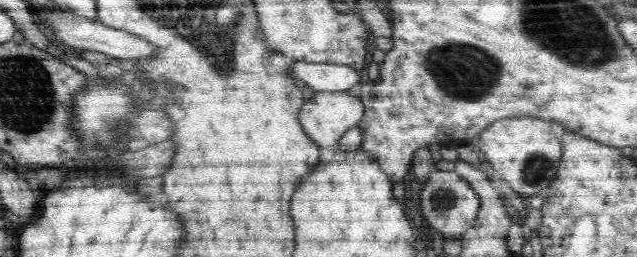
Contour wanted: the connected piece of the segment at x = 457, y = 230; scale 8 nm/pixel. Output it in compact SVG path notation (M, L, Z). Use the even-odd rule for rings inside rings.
M435 171L426 176L420 192L420 205L425 222L441 233L444 239L460 239L476 223L480 203L477 192L459 174Z

